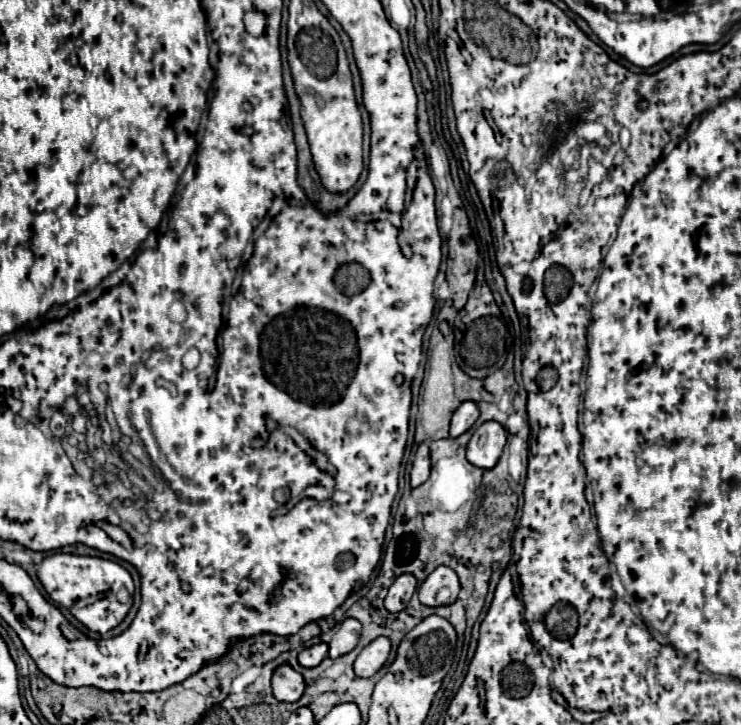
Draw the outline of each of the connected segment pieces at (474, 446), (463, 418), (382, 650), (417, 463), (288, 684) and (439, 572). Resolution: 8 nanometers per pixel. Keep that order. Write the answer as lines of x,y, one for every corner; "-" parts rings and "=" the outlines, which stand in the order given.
487,421
475,429
467,445
467,461
479,469
493,469
505,447
507,433
501,423
=
473,401
461,403
451,419
451,437
459,437
467,429
471,429
471,425
477,421
477,417
479,417
479,409
=
377,637
375,641
371,641
357,657
355,661
355,673
359,677
371,677
375,675
387,661
391,651
391,641
389,637
=
421,443
415,453
415,461
413,461
413,469
411,469
411,487
419,487
421,483
425,483
429,479
429,471
431,471
429,449
425,443
=
287,663
279,665
273,671
271,687
273,687
273,695
277,701
297,701
305,691
303,677
=
437,567
419,587
419,601
429,607
451,605
459,595
459,577
451,567

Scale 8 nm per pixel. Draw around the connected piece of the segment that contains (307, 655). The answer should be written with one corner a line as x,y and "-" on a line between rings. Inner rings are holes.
319,643
319,645
313,645
309,649
303,649
299,653
299,663
303,667
317,667
325,657
327,657
327,643

